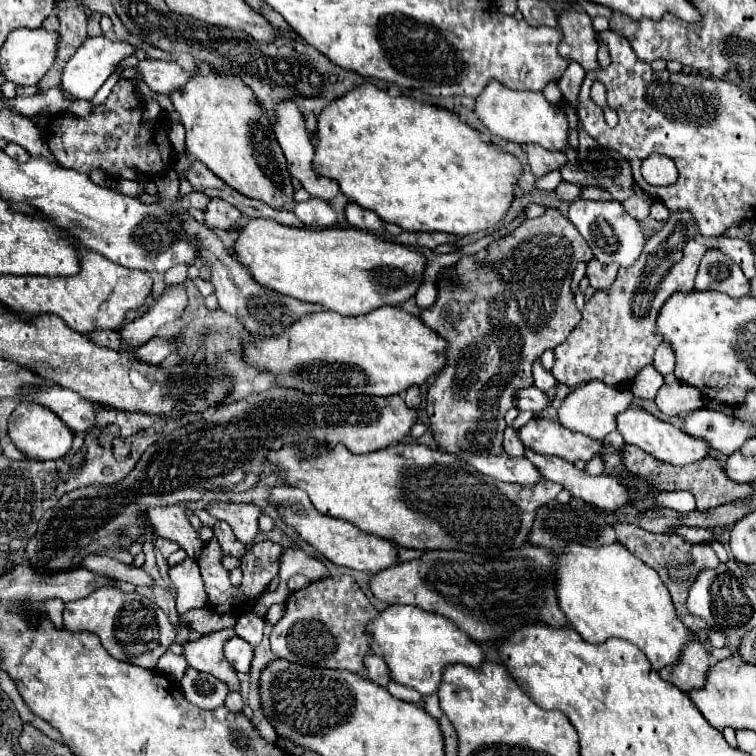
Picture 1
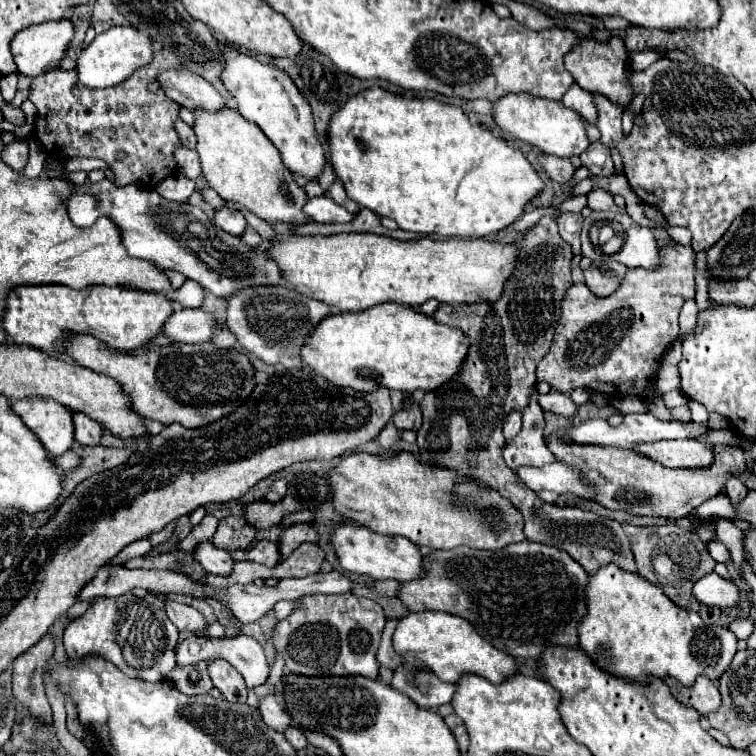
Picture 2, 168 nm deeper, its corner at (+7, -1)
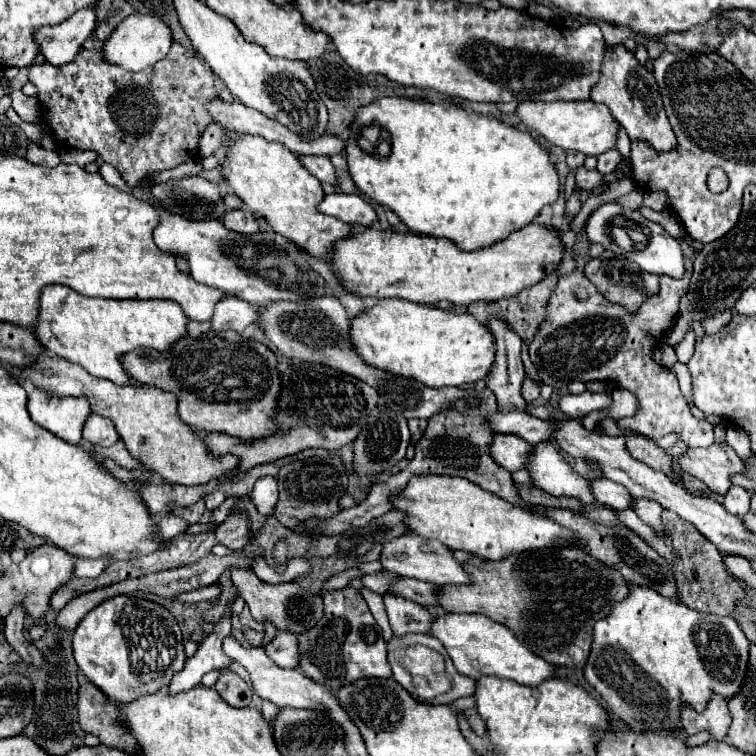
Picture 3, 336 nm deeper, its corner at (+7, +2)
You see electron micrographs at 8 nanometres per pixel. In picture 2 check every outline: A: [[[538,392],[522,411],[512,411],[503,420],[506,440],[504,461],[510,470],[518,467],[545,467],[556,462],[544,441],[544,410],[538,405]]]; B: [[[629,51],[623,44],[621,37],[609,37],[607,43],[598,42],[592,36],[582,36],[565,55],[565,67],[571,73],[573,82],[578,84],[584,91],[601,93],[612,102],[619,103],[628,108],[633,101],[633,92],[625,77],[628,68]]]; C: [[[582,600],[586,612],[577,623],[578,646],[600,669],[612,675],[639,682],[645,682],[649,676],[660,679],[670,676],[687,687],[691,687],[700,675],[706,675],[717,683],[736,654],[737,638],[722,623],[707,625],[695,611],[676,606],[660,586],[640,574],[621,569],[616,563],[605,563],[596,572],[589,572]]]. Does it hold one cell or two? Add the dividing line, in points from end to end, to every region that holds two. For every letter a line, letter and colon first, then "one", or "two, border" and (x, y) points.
A: two, border (521, 411), (519, 431), (512, 438), (506, 440)
B: one
C: one

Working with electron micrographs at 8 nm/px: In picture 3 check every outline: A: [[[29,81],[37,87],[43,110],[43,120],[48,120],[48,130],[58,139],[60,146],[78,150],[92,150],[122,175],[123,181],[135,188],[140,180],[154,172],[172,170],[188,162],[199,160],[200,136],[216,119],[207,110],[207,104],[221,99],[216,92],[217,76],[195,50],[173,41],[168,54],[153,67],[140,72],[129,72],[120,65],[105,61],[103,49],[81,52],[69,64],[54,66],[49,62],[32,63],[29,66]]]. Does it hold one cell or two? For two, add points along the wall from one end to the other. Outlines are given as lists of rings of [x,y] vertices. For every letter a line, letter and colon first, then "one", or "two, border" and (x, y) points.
A: one

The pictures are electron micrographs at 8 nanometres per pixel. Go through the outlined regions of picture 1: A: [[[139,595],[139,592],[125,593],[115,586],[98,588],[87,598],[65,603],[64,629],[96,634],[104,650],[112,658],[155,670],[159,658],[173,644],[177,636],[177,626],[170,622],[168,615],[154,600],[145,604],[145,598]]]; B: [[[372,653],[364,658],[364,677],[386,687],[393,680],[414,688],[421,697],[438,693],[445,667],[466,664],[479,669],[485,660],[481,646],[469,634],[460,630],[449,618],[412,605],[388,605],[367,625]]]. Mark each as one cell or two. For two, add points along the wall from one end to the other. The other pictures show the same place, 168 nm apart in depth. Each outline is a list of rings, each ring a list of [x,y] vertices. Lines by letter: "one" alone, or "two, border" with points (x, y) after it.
A: one
B: two, border (372, 653), (376, 653), (386, 664), (391, 679)

